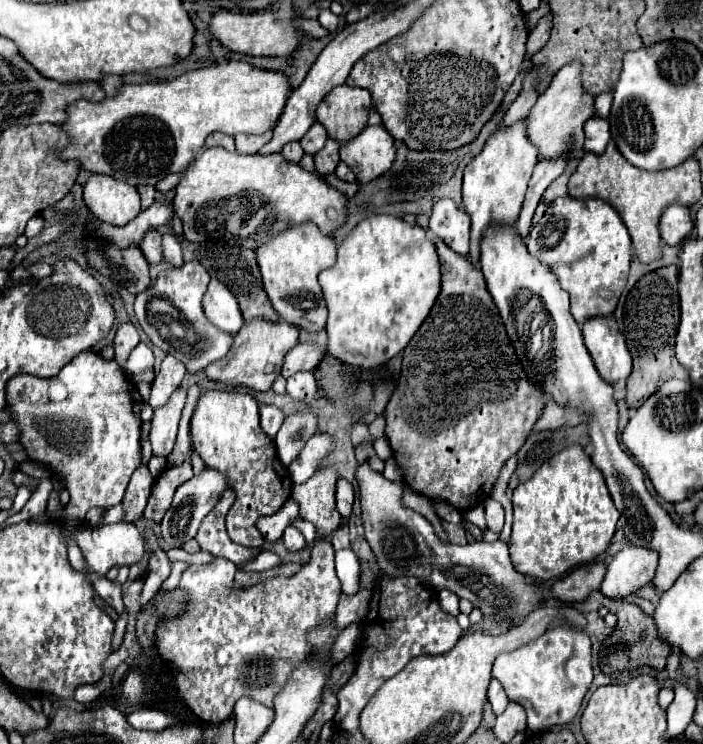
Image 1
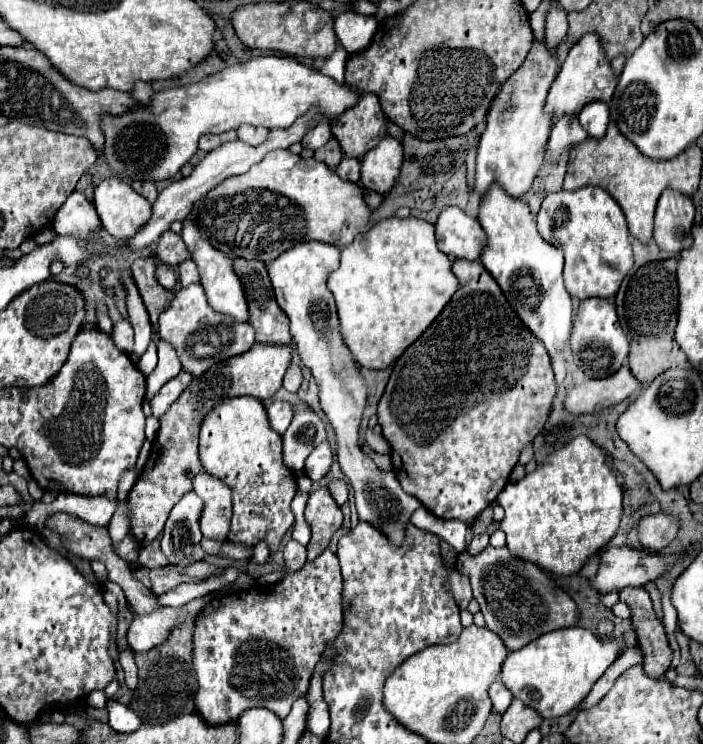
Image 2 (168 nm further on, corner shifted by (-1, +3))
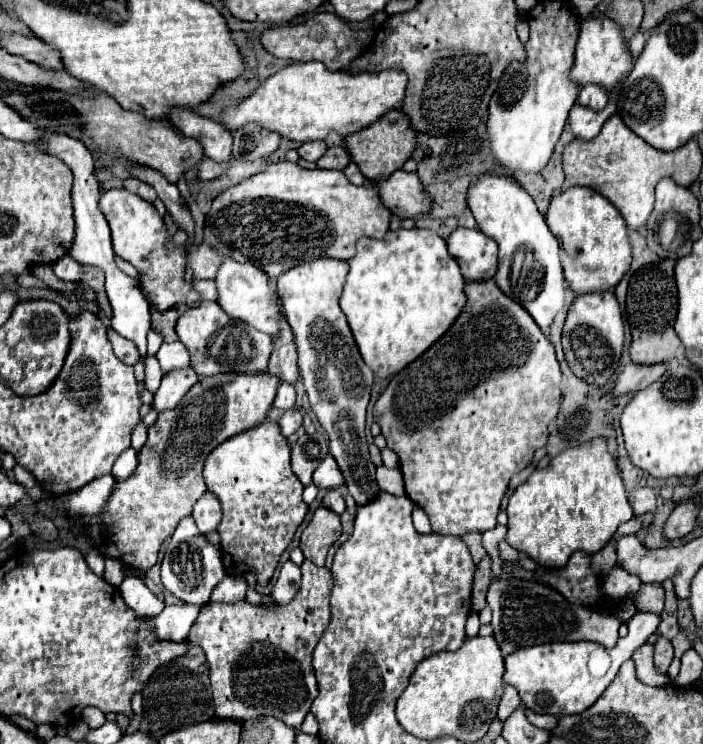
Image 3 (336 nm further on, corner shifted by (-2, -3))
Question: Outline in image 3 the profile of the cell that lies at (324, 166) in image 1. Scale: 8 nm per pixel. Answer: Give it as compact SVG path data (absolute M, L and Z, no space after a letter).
M333 146L323 154L323 158L319 158L317 166L325 168L325 170L345 170L349 160L351 160L351 156L343 146Z

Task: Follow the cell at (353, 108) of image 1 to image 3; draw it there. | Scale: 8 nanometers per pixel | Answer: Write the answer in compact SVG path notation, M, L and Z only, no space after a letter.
M395 110L379 118L377 124L371 124L369 128L347 136L345 148L349 150L351 158L357 162L363 176L371 182L379 182L389 174L393 174L395 170L401 170L403 164L411 158L413 150L417 148L417 132L411 128L411 122L405 114L401 110Z

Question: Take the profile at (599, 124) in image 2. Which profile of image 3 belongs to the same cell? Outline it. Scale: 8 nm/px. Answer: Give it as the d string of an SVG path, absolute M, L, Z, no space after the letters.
M595 84L583 86L581 92L579 92L579 98L577 98L579 104L589 106L589 108L593 108L593 110L601 110L601 108L607 104L607 100L609 100L607 90L603 90L601 86L595 86Z

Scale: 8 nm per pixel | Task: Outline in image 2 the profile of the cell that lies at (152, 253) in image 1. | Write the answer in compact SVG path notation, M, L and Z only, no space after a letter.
M172 230L162 232L158 244L156 244L156 260L168 266L176 266L182 260L190 258L186 252L186 244L182 242L180 234L174 234Z

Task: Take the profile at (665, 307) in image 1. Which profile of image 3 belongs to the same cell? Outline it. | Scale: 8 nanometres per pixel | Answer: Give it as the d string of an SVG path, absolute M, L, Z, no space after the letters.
M657 258L657 262L641 264L635 272L623 278L619 288L627 288L625 316L631 326L631 360L637 364L669 362L677 356L681 340L673 330L677 314L677 288L673 278L675 260Z

